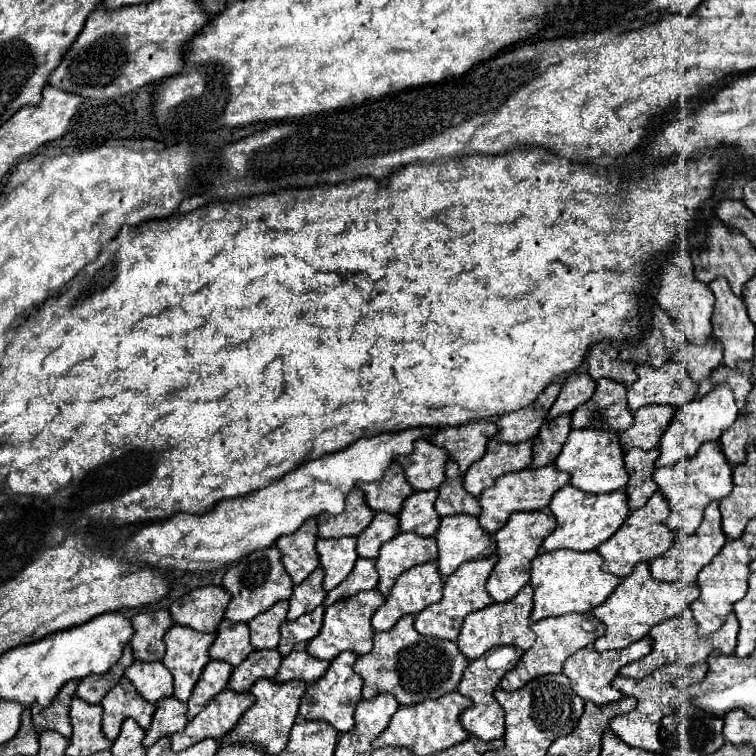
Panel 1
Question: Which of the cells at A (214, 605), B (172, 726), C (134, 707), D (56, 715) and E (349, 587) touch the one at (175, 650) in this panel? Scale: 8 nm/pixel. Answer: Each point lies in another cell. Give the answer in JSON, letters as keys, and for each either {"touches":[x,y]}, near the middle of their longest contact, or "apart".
{"A":{"touches":[193,628]},"B":{"touches":[178,700]},"C":"apart","D":"apart","E":"apart"}

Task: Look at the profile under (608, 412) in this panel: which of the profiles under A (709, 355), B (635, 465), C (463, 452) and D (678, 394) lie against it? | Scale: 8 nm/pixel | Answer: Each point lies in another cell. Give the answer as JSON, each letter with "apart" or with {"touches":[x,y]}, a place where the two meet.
{"A":"apart","B":"apart","C":"apart","D":{"touches":[627,402]}}

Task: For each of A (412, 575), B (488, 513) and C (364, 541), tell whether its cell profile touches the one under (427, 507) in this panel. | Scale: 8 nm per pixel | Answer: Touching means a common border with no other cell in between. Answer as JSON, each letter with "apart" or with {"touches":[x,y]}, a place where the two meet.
{"A":"apart","B":"apart","C":{"touches":[398,522]}}

